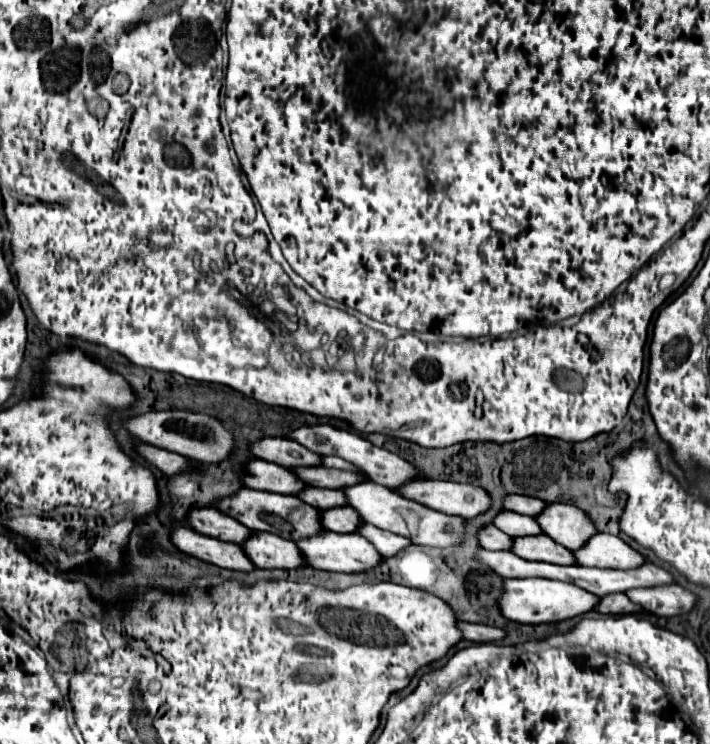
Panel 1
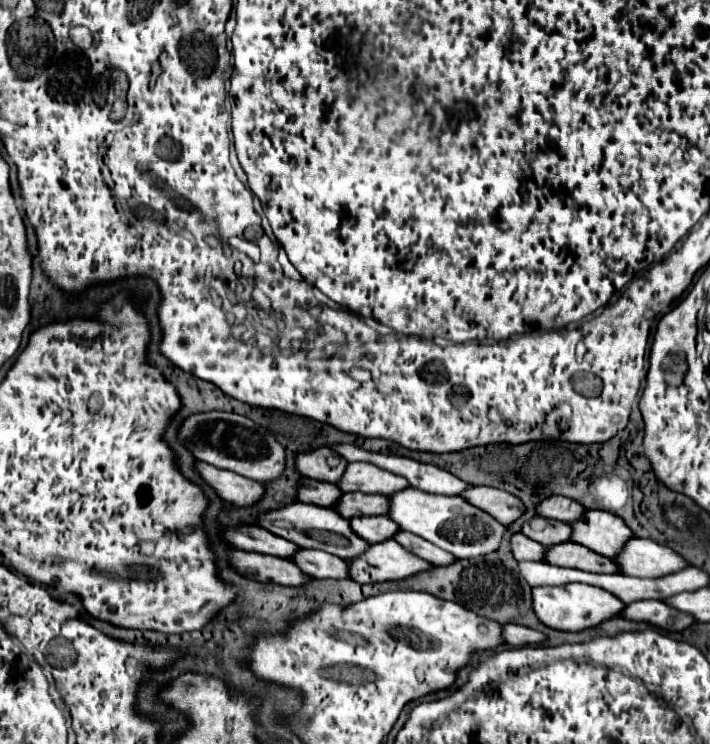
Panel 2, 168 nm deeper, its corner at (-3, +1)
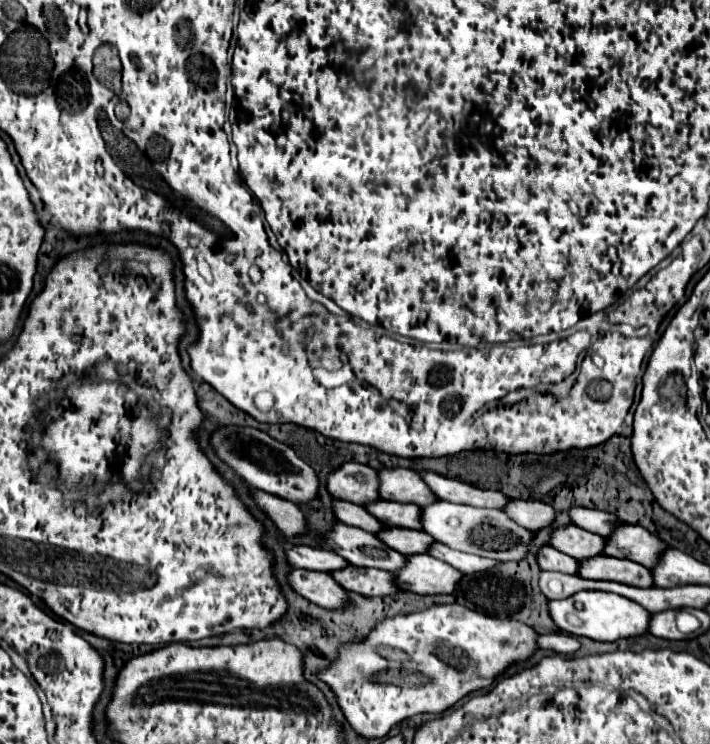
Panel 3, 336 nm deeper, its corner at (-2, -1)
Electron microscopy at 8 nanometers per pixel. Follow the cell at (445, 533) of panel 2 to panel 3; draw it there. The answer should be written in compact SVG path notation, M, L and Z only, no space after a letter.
M434 501L426 507L420 507L422 531L432 535L438 543L444 543L456 551L488 557L494 561L512 561L526 555L526 545L532 537L528 529L512 523L500 509L480 509L470 505L456 505L450 501Z

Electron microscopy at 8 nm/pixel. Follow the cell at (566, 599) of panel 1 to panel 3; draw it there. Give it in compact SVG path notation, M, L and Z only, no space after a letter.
M580 591L572 597L548 601L548 613L558 629L570 635L582 635L596 641L616 641L622 637L634 637L648 631L648 611L626 597L604 591Z

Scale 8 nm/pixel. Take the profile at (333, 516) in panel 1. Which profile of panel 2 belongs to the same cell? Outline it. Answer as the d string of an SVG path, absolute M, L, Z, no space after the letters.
M385 515L355 517L355 519L351 519L351 527L359 537L363 537L369 543L393 539L401 531L401 527L393 525L393 521L389 521L389 517L385 517Z

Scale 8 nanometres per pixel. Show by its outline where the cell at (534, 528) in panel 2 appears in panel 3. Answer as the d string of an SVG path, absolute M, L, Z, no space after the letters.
M570 523L564 527L552 529L550 545L574 559L588 559L602 553L600 547L604 547L604 537L584 531Z

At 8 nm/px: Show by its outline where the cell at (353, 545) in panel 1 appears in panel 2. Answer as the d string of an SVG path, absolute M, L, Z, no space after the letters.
M393 539L371 545L367 553L349 561L351 579L357 583L399 581L413 577L413 573L423 573L425 569L433 569L433 565L403 549Z

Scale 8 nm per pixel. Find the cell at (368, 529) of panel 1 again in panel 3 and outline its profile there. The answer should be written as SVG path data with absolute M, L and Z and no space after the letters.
M434 543L430 547L430 555L452 565L454 569L458 569L460 573L476 573L476 571L484 571L488 567L492 567L492 563L498 563L494 559L484 559L478 555L470 555L470 553L462 553L462 551L454 551L442 543Z

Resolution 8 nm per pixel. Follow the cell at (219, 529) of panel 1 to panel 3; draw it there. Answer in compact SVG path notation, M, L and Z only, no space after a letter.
M296 545L292 549L286 549L286 559L292 567L312 569L312 571L336 571L336 567L346 567L340 559L340 555L332 555L332 551L308 547L308 545Z

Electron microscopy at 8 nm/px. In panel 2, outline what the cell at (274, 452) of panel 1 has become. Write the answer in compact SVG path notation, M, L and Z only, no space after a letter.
M321 447L309 453L299 453L295 463L301 475L315 481L327 481L327 483L337 483L341 473L345 473L349 465L339 453L335 453L329 447Z

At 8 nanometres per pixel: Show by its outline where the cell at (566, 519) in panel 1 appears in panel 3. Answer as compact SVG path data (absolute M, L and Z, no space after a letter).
M620 523L614 527L612 535L606 537L604 555L628 559L650 569L652 555L656 555L656 551L664 551L664 547L668 545L660 543L660 539L652 537L650 531L646 531L644 527Z

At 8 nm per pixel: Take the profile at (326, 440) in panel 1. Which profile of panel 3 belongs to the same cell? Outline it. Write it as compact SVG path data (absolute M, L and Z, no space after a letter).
M418 471L418 475L424 479L424 483L430 487L430 491L438 499L444 499L450 503L500 509L500 507L504 507L504 501L508 501L508 497L500 495L500 491L488 491L488 489L472 487L468 483L462 483L458 479L448 479L444 475L438 475L432 471Z

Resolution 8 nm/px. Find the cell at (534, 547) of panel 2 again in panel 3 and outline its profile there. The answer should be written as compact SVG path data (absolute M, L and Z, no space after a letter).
M542 545L538 549L538 555L536 555L536 563L540 569L544 571L560 571L560 573L572 573L576 575L576 567L578 567L578 561L556 551L554 547L550 545Z

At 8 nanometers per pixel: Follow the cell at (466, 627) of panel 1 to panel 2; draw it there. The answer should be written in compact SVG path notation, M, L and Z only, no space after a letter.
M505 625L503 627L503 637L505 637L505 643L509 643L513 647L533 645L533 643L541 643L541 641L547 639L545 633L533 631L529 627L521 627L521 625Z

